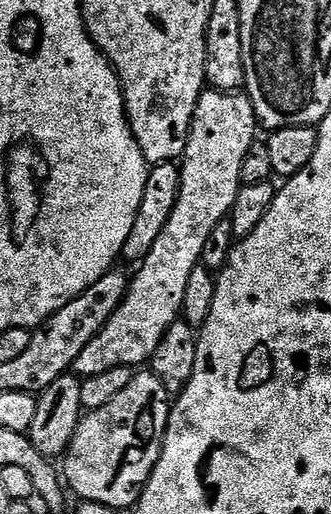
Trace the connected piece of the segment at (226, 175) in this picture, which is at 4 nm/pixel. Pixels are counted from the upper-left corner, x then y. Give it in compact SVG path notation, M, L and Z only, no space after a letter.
M207 88L203 90L198 107L194 113L194 124L190 127L190 139L186 145L186 152L180 162L182 171L182 183L176 208L160 232L156 244L150 246L146 257L141 259L138 275L129 281L124 300L116 308L116 312L104 324L104 328L96 337L87 344L80 356L74 362L73 373L83 379L91 378L112 368L132 366L149 363L153 354L169 326L179 321L185 304L185 292L188 290L188 282L192 277L192 270L202 262L202 253L208 238L218 224L228 218L233 211L234 201L243 188L242 169L248 152L253 148L259 137L260 123L257 114L254 113L253 101L245 98L242 92L227 92Z

